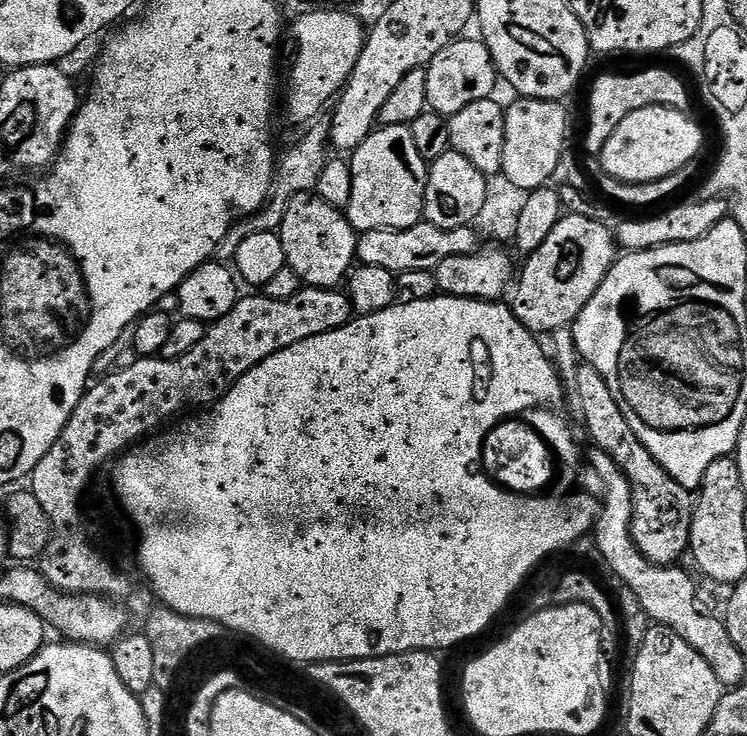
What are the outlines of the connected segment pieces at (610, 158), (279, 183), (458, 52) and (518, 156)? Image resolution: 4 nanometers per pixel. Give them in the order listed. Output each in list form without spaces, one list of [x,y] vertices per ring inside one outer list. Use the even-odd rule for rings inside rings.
[[[643,108],[622,118],[600,151],[598,163],[604,167],[603,175],[613,176],[622,184],[645,184],[689,167],[704,143],[704,129],[688,113],[678,108]]]
[[[325,119],[313,121],[304,131],[304,136],[297,142],[296,146],[288,151],[277,163],[276,177],[273,180],[272,191],[269,193],[269,201],[259,212],[245,217],[228,230],[227,237],[223,242],[223,249],[228,253],[235,253],[238,246],[250,234],[279,231],[282,218],[285,217],[286,206],[300,193],[313,193],[317,186],[318,177],[322,174],[330,159],[329,130],[331,123]],[[329,152],[329,153],[328,153]]]
[[[461,38],[446,46],[432,59],[426,74],[426,98],[428,108],[433,112],[450,117],[458,114],[470,102],[487,100],[494,89],[498,77],[496,63],[492,61],[490,50],[484,45],[483,39],[467,40]]]
[[[521,98],[505,111],[506,146],[502,150],[501,173],[526,192],[543,188],[558,170],[558,158],[566,151],[568,112],[563,103],[555,100]]]

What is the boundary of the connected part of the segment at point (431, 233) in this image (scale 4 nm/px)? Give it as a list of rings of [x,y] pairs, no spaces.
[[[421,222],[406,230],[370,230],[363,233],[356,242],[356,260],[360,264],[382,266],[382,270],[390,270],[394,274],[406,270],[433,271],[446,258],[465,256],[477,251],[476,236],[471,227],[458,230],[442,230],[438,226]]]

